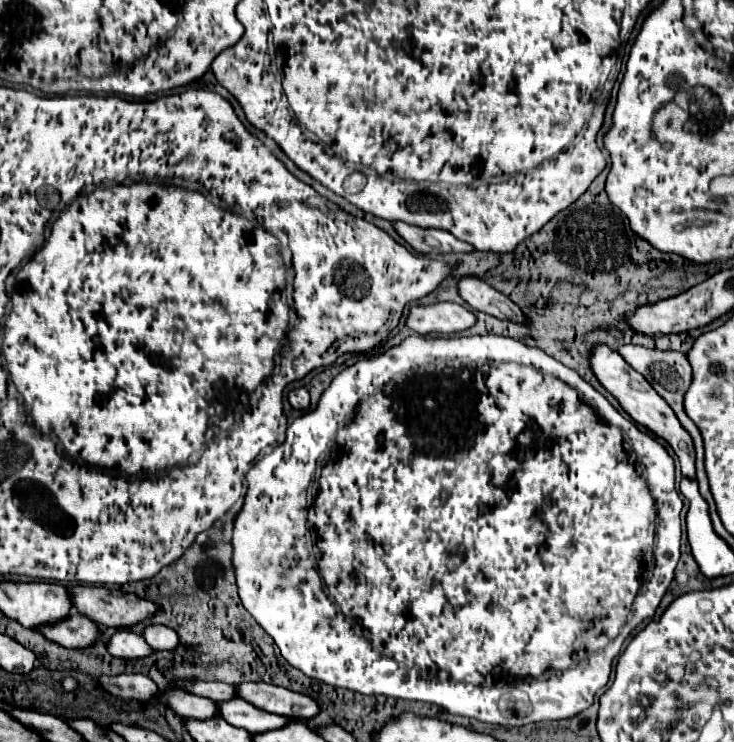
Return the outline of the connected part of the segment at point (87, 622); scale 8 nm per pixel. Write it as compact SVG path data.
M73 613L71 617L63 619L61 623L49 625L49 627L37 627L45 637L51 641L67 647L67 649L85 649L95 645L95 641L101 635L101 629L95 621L91 621L87 615Z

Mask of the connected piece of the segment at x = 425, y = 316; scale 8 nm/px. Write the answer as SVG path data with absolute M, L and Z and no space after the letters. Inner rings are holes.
M433 303L433 305L413 305L407 327L419 335L429 333L461 333L477 323L473 311L457 303Z

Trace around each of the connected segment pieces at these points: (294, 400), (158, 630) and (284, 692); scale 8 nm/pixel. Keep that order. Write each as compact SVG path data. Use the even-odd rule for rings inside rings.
M299 387L299 389L289 391L289 403L291 403L293 409L301 409L301 411L309 409L309 393L307 393L307 389Z
M149 625L143 637L155 651L173 651L179 645L177 633L165 625Z
M241 683L237 685L237 689L241 689L241 699L265 711L273 711L277 715L311 719L321 711L319 703L313 697L289 691L285 687L267 685L267 683Z

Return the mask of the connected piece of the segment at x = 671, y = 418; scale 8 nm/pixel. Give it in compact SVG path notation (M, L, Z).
M601 345L593 349L591 355L591 367L593 373L597 375L599 383L619 401L619 405L625 409L625 413L639 425L643 425L645 429L649 429L651 433L655 433L657 437L663 437L673 451L679 457L679 465L681 465L681 473L689 479L695 479L695 447L693 447L693 439L691 435L681 427L679 419L675 417L675 413L671 411L671 407L657 395L657 391L647 383L647 379L643 379L641 373L637 373L633 367L629 367L625 363L625 359L617 353L611 351L609 347Z

